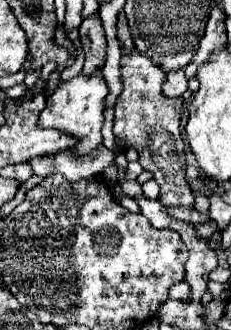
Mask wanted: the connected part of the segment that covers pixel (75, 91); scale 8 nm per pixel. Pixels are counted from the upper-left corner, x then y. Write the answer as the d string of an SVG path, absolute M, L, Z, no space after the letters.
M93 74L89 78L85 76L75 76L67 82L61 82L59 88L47 96L47 106L39 116L37 126L39 128L55 128L61 130L63 134L69 134L77 138L77 144L73 150L81 156L89 154L101 144L101 126L103 126L103 106L105 106L105 96L107 96L107 84L101 74Z

